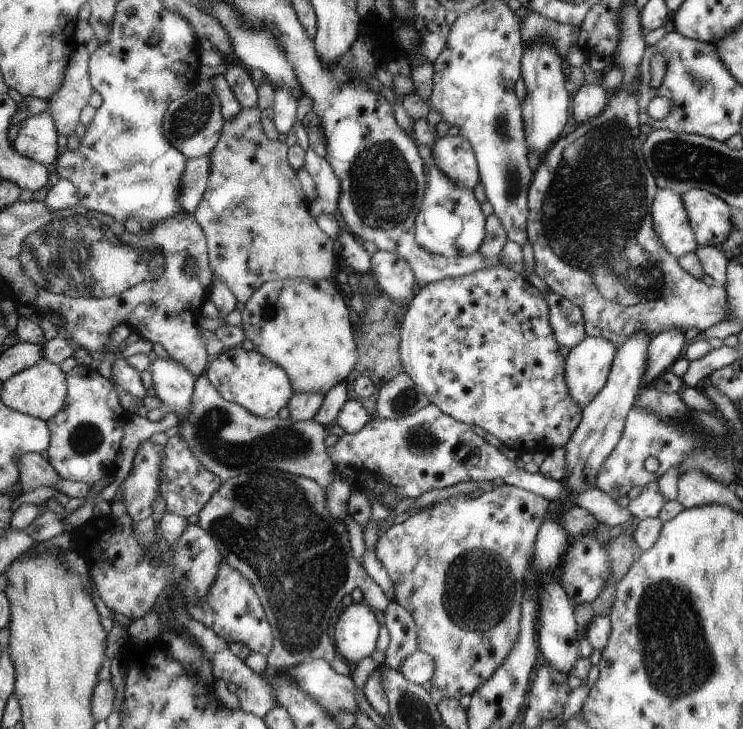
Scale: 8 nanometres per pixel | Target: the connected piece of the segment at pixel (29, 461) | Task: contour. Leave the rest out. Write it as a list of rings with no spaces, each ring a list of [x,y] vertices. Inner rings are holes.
[[[26,452],[18,460],[19,480],[23,492],[32,491],[35,487],[55,487],[60,482],[61,476],[56,469],[38,452]]]

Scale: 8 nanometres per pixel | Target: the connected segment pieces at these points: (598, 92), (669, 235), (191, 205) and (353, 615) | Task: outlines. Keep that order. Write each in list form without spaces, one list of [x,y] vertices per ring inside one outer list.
[[[586,84],[579,87],[572,98],[572,116],[574,124],[592,120],[608,106],[608,94],[600,84]]]
[[[660,189],[655,197],[655,230],[664,248],[680,258],[696,250],[694,230],[690,226],[682,196],[670,189]]]
[[[209,155],[191,158],[188,160],[187,166],[184,166],[182,188],[180,188],[180,206],[190,214],[196,212],[206,190],[209,166]]]
[[[351,603],[336,622],[336,648],[342,660],[354,667],[376,648],[380,624],[366,604]]]

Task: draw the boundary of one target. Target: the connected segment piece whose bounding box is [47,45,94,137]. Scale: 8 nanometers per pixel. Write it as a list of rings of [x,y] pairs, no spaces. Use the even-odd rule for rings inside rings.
[[[86,45],[78,46],[68,62],[61,88],[47,100],[47,112],[55,119],[62,136],[72,136],[80,110],[88,104],[88,98],[94,92],[88,80],[88,58],[90,52],[86,50]]]

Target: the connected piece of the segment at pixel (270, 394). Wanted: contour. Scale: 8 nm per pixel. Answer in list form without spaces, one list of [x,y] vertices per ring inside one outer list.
[[[240,345],[220,352],[209,362],[206,376],[224,400],[243,406],[248,412],[271,419],[276,416],[293,396],[291,378],[284,367],[255,350],[244,350]]]

